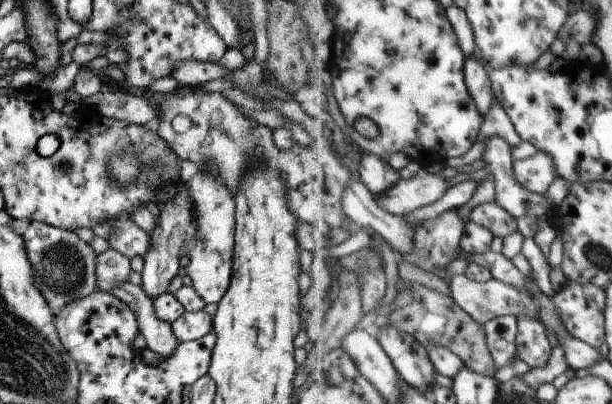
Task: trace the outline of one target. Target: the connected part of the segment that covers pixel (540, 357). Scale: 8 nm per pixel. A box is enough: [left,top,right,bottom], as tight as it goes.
[517,316,553,368]

